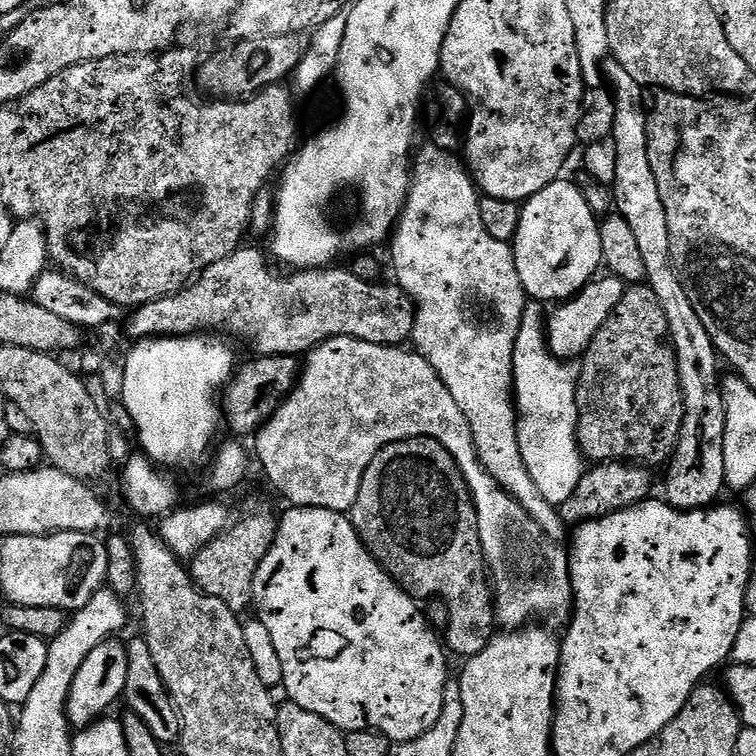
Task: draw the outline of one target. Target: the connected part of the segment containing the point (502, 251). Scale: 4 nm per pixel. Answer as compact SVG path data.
M435 146L422 148L415 153L408 201L404 203L404 212L390 240L392 264L396 267L395 283L416 304L411 343L415 351L426 358L426 362L430 362L438 378L442 378L454 402L458 402L458 410L466 414L478 458L485 470L519 502L522 510L526 510L534 522L538 522L538 526L542 526L551 540L560 540L563 532L566 532L566 525L562 522L557 505L546 502L546 498L538 494L538 486L534 486L534 478L530 478L530 470L526 470L522 462L522 450L518 450L512 367L514 344L518 342L518 332L524 318L526 293L515 269L513 245L490 238L486 226L482 226L481 193L476 181L462 170L461 157L459 160L455 151Z

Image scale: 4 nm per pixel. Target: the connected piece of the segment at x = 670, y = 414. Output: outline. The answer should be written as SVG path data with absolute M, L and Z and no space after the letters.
M625 287L622 302L614 306L610 318L606 318L598 334L594 334L588 351L582 357L582 363L576 377L576 441L580 443L581 453L592 462L643 462L648 466L667 465L676 450L676 444L680 441L684 421L684 395L680 393L676 351L672 349L672 341L668 335L666 314L652 288Z

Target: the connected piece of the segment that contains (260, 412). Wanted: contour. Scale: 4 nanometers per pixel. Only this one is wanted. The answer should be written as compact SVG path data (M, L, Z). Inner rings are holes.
M257 355L255 359L235 373L234 379L226 388L228 397L225 400L223 397L222 400L222 416L226 421L226 428L229 428L236 438L255 437L261 426L279 410L280 403L296 389L296 382L302 371L301 361L295 356Z

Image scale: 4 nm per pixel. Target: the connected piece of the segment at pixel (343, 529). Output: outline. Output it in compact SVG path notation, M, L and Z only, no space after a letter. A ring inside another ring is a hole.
M295 506L287 510L289 512L284 517L282 515L279 517L272 548L266 554L266 558L262 558L262 566L258 566L258 574L254 574L252 603L255 619L260 620L262 626L266 626L266 630L270 630L270 638L274 642L274 647L278 649L278 659L282 662L284 675L283 683L289 691L291 703L326 718L326 722L330 722L345 734L358 730L380 732L396 746L410 742L414 738L422 738L422 734L426 734L426 730L430 730L430 726L438 722L444 705L444 688L450 682L449 657L446 655L441 637L440 640L436 637L439 635L429 624L421 605L407 592L402 591L396 581L385 572L384 567L365 550L364 543L360 541L351 519L345 513Z

